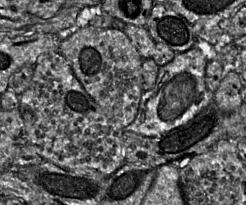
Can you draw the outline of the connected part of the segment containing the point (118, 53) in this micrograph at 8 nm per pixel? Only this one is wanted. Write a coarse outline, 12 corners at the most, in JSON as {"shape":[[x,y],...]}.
{"shape":[[74,29],[58,52],[121,129],[140,106],[144,59],[125,32]]}

